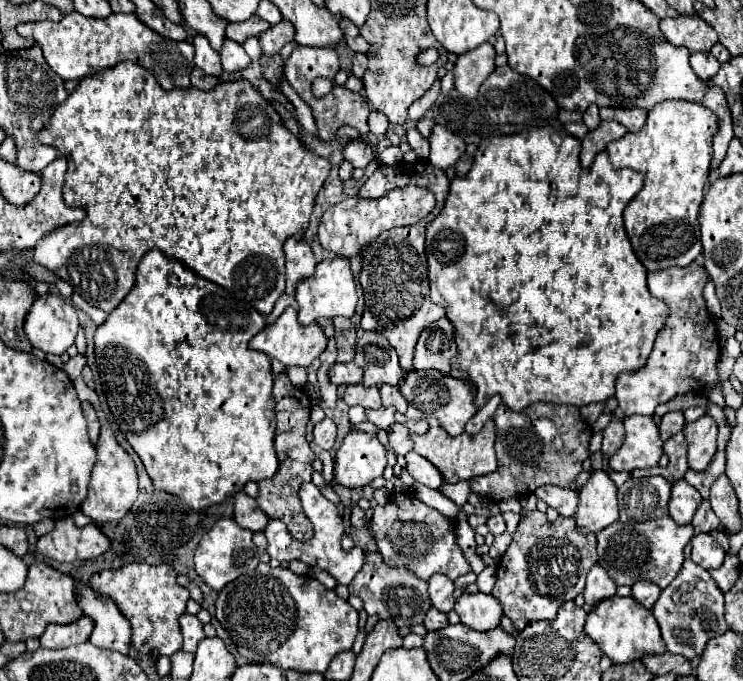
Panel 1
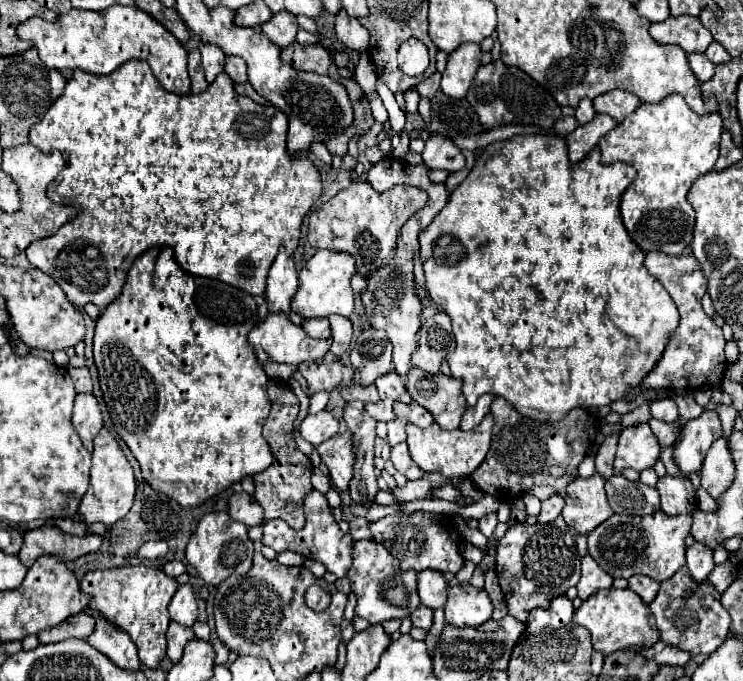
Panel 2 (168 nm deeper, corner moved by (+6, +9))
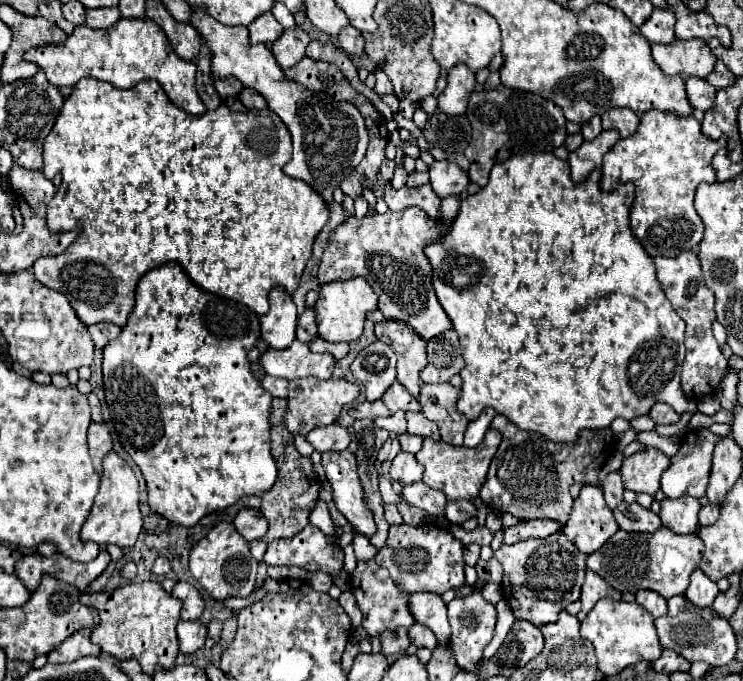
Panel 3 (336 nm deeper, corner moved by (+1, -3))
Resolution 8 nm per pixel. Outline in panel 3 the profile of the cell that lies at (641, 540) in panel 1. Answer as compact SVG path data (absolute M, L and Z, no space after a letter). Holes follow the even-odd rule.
M662 526L646 536L640 532L628 534L624 530L618 530L600 552L588 556L586 564L592 572L608 580L608 584L612 584L616 590L634 594L634 590L644 588L644 590L654 590L668 600L672 596L680 596L686 592L690 574L698 568L702 554L704 554L704 544L698 538L698 534L680 536Z

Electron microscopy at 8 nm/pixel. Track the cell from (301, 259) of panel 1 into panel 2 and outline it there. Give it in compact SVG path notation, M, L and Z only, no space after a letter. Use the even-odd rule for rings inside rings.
M279 248L279 254L267 276L265 298L269 304L269 312L289 314L289 302L291 296L297 292L297 288L299 288L299 276L297 276L295 260L293 256L287 256L285 248Z

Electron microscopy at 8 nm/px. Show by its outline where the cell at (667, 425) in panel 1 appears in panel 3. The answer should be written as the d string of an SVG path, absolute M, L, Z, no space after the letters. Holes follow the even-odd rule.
M656 404L650 410L650 416L656 420L656 424L676 424L680 420L680 414L668 404Z

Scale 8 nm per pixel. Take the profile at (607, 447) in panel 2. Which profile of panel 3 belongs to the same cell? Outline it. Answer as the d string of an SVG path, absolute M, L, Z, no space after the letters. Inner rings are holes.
M612 472L606 476L606 480L602 482L602 490L604 490L604 498L610 510L614 510L620 502L622 502L622 492L624 492L624 484L620 478L620 472Z

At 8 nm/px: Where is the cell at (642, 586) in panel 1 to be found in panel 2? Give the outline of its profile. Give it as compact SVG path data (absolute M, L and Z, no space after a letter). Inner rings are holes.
M631 576L631 578L629 578L629 588L631 588L633 592L637 592L637 594L643 598L643 602L649 604L649 602L657 596L659 582L651 580L649 576Z

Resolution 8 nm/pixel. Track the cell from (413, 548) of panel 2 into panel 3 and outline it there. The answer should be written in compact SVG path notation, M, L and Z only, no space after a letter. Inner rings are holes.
M424 524L422 528L412 528L412 532L408 532L408 528L402 528L402 530L398 530L398 534L394 534L394 538L396 536L400 540L398 548L402 548L402 550L380 550L374 560L378 566L382 566L390 572L390 576L400 592L444 594L446 590L464 584L464 560L462 560L464 544L460 540L456 540L448 530Z

